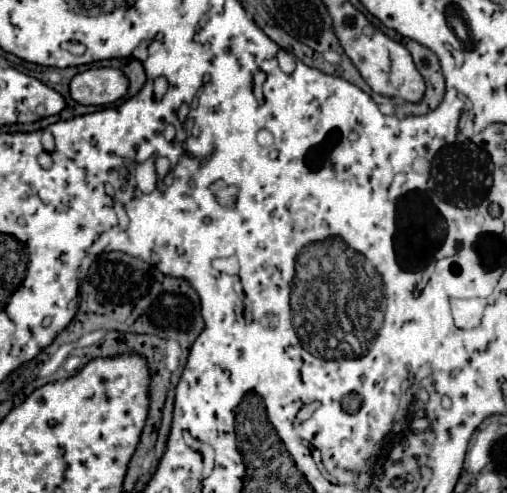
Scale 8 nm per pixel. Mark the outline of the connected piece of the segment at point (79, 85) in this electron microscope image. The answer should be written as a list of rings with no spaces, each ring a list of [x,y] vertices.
[[[89,68],[73,76],[69,94],[83,106],[105,106],[123,98],[127,92],[127,80],[115,68]]]

